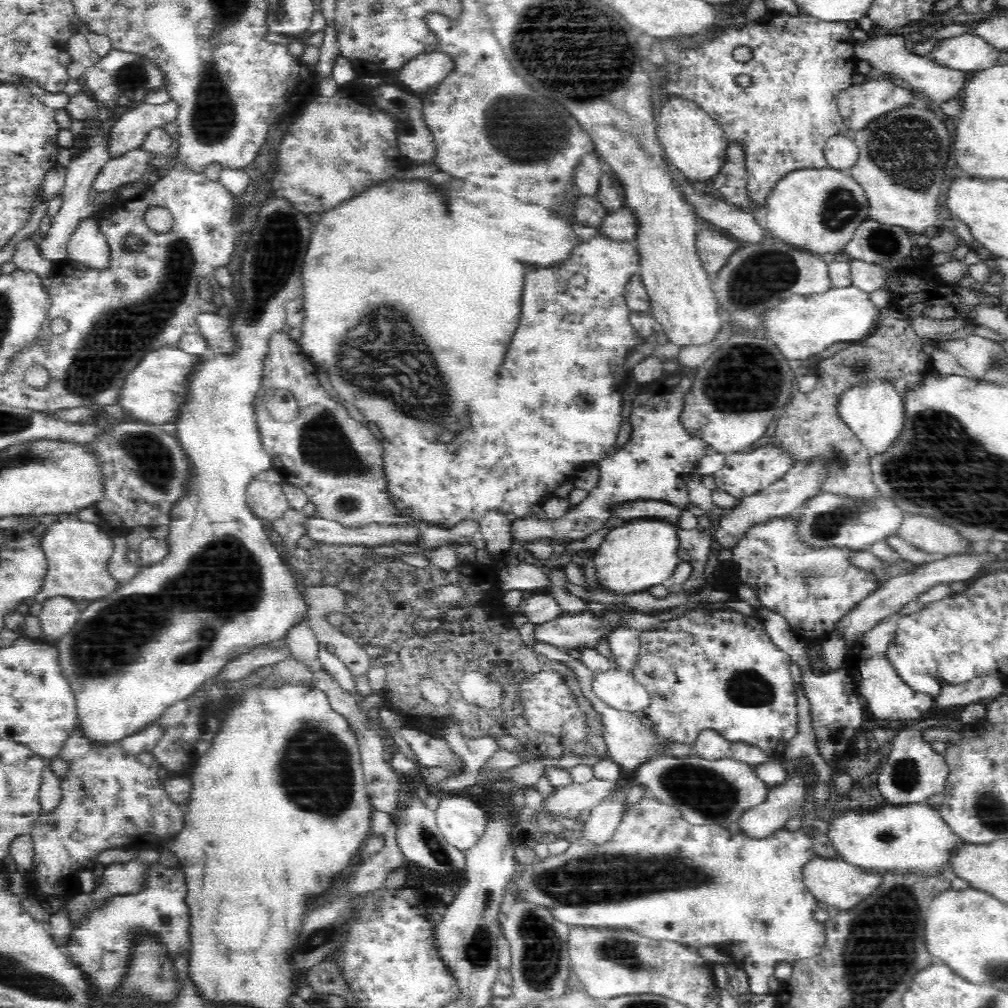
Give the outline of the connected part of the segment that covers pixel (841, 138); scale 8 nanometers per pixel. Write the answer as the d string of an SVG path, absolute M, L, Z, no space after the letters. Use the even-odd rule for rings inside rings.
M847 132L833 136L825 144L824 158L826 159L826 167L847 173L854 166L857 156L856 145L854 145Z

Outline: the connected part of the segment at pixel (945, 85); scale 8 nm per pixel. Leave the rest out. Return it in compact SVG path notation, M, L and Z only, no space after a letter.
M886 35L867 40L853 39L850 43L853 44L853 56L856 56L856 59L867 62L871 68L876 68L880 72L897 74L912 88L918 88L931 100L938 100L938 104L953 97L961 97L966 82L965 72L948 68L933 59L916 57L906 50L903 35Z

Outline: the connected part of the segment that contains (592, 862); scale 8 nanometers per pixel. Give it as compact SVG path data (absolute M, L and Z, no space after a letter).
M647 794L636 804L625 810L622 822L612 834L608 842L588 842L587 840L576 840L569 843L568 848L560 854L550 854L538 859L528 865L519 864L516 873L509 878L509 882L502 891L505 896L512 894L515 903L532 904L544 908L554 920L568 925L570 928L584 928L589 931L632 931L656 941L670 941L681 943L684 946L714 947L724 953L738 968L744 970L749 978L749 989L752 994L770 995L770 976L779 962L795 963L799 960L811 959L820 954L826 946L826 930L823 922L814 918L814 913L819 909L817 899L808 891L804 883L804 871L817 856L813 847L813 837L802 827L794 831L786 828L772 832L770 836L756 838L741 832L732 834L730 830L718 826L716 823L708 825L690 824L684 820L682 813L676 807L664 804L663 801Z

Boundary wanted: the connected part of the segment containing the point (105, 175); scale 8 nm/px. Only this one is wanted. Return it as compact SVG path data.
M143 148L116 160L110 159L94 181L94 193L116 190L129 182L137 182L147 174L147 167L152 163L156 163L155 156Z

